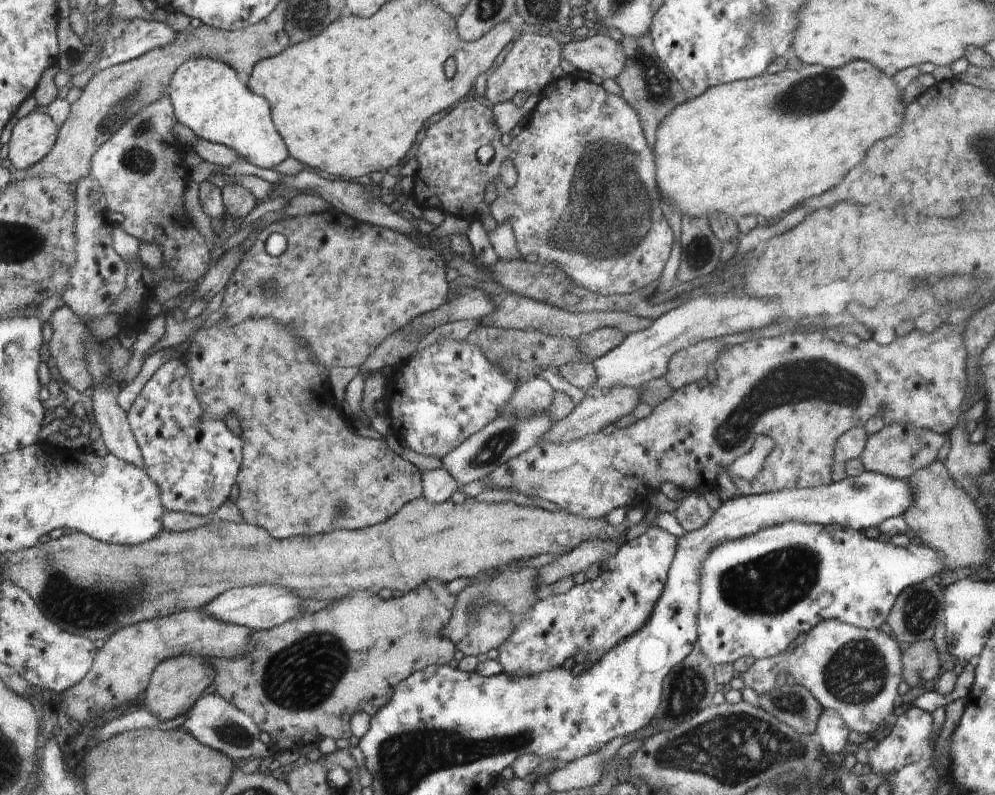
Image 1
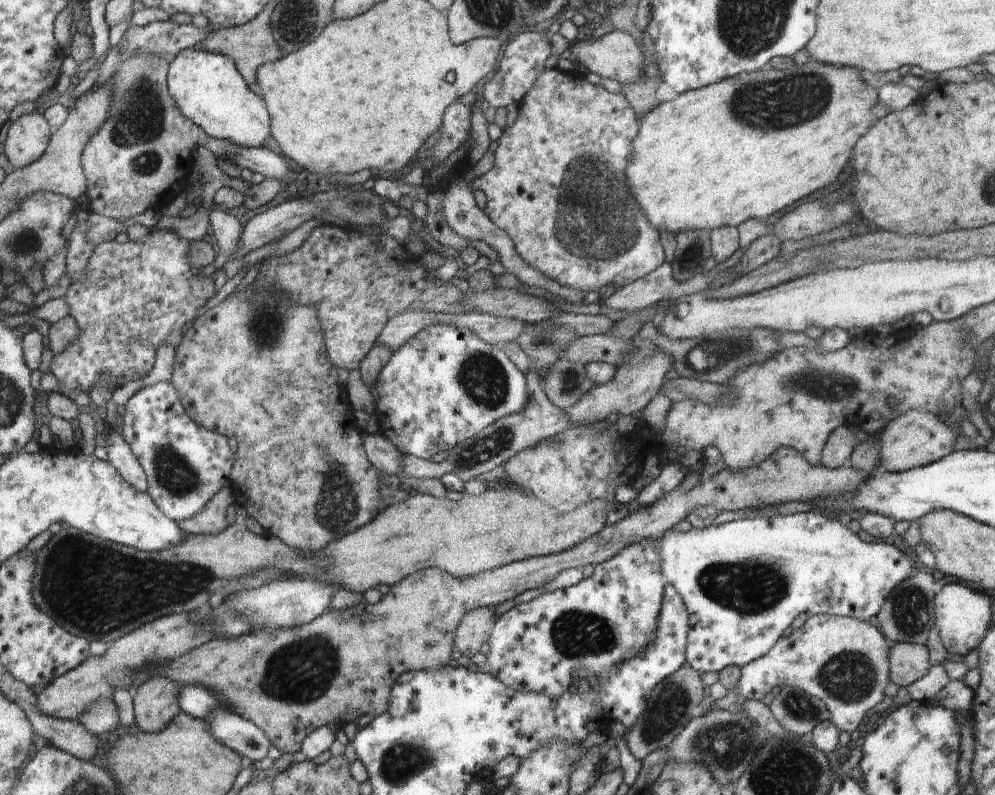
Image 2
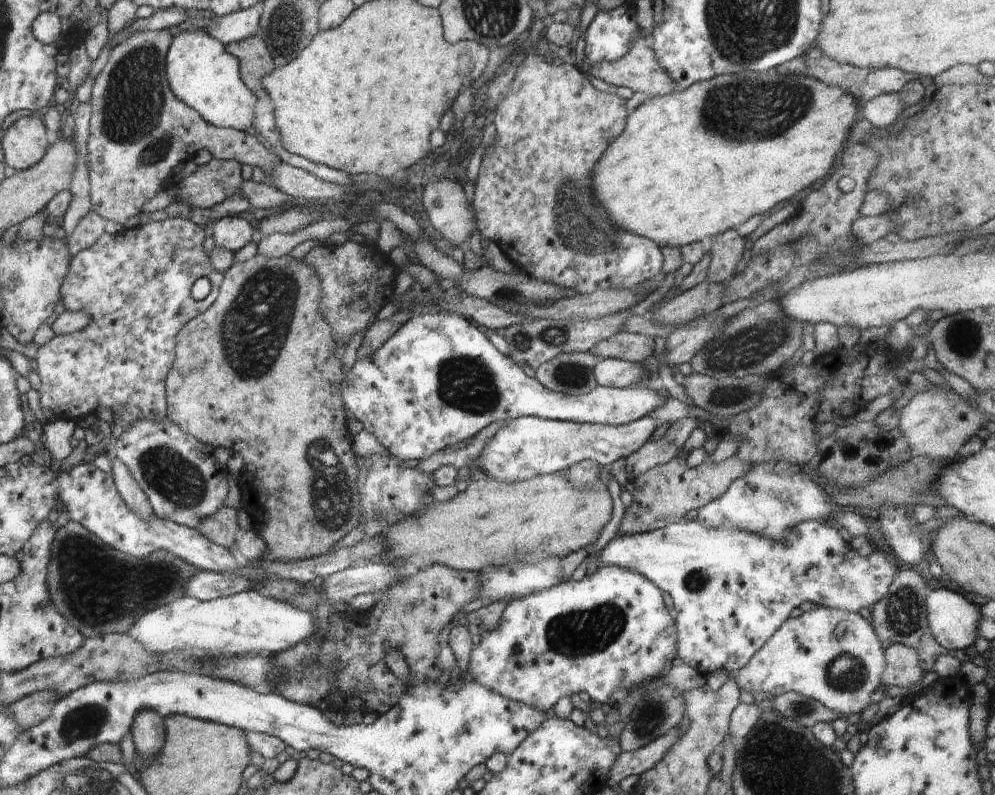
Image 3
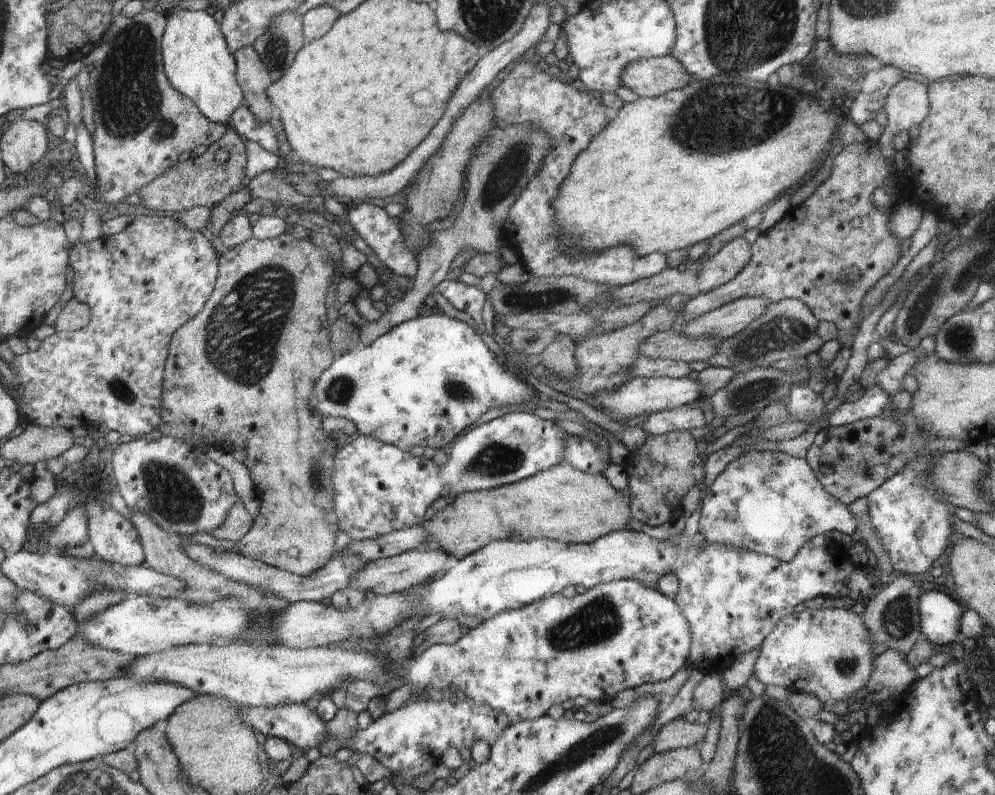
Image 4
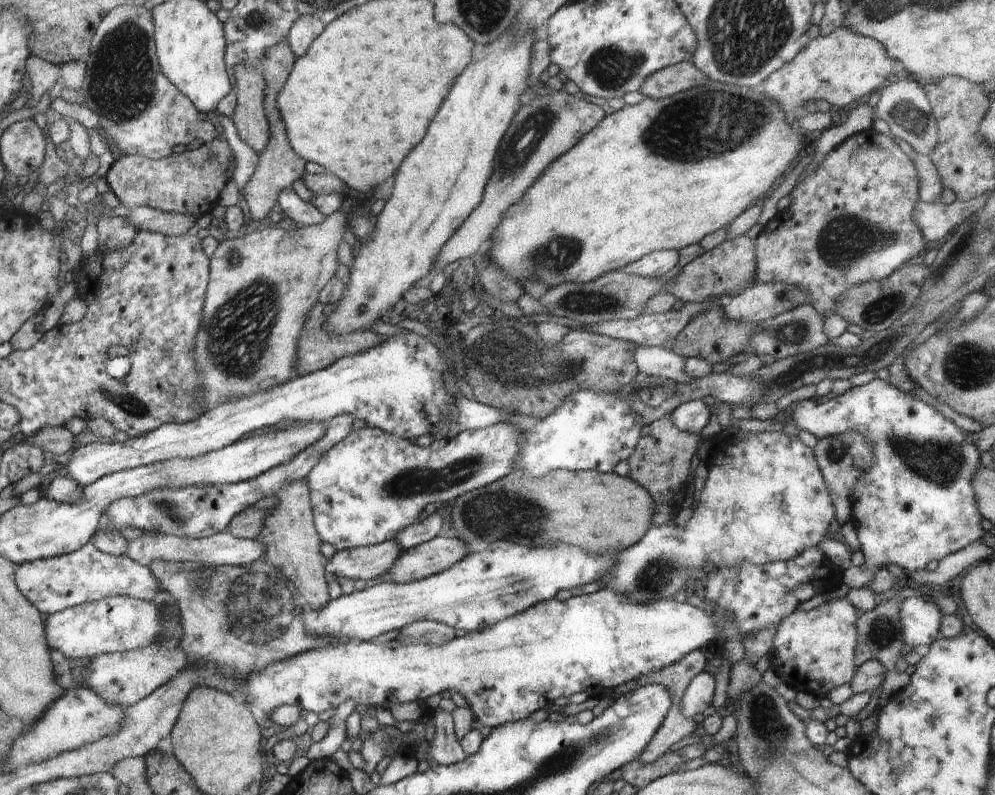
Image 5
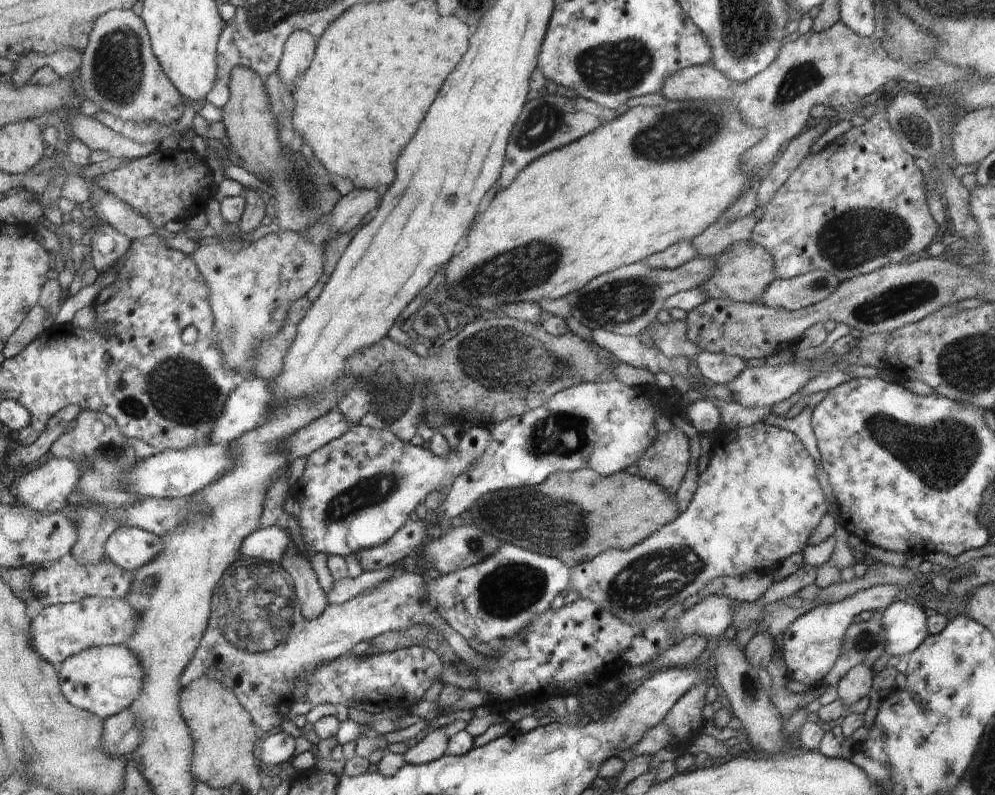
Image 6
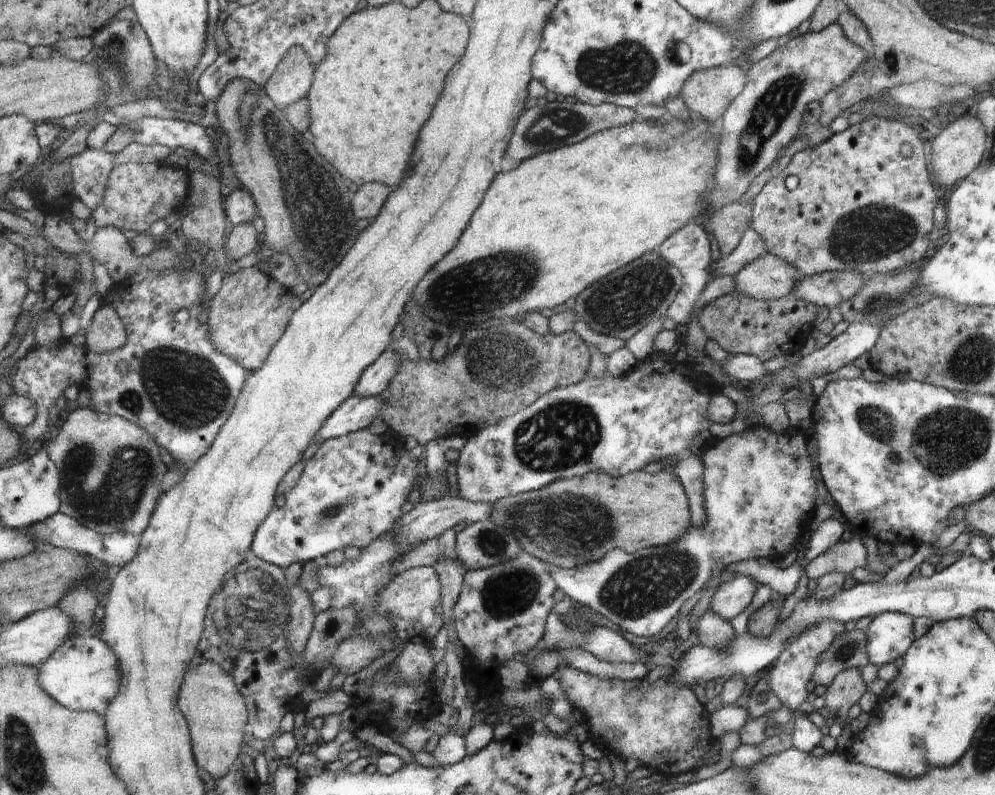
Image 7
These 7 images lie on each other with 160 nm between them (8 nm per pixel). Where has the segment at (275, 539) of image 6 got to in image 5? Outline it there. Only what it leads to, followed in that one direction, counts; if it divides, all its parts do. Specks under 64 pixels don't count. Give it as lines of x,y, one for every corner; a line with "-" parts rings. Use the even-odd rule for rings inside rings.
224,531
202,539
190,539
162,533
144,534
136,540
128,540
128,544
130,546
128,546
128,553
125,556
146,567
154,561
190,563
198,569
221,565
250,566
252,562
259,560
267,552
264,542
259,542
258,539
237,538

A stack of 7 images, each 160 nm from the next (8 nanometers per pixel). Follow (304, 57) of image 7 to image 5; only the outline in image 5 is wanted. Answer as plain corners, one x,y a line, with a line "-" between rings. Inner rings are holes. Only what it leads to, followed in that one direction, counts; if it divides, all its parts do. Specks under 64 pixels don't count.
304,16
292,26
291,34
288,34
288,46
295,58
304,57
315,43
316,38
323,34
326,24
320,22
314,16

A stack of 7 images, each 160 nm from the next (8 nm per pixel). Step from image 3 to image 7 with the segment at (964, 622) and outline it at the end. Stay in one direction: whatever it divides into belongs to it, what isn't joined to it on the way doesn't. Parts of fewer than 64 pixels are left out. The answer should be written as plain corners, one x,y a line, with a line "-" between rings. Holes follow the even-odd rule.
883,613
866,630
868,662
882,667
903,657
915,643
915,620
911,615

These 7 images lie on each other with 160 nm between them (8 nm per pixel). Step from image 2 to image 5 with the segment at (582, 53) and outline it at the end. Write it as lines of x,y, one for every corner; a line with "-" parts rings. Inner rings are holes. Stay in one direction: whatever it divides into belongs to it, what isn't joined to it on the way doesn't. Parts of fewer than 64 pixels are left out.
692,61
665,67
643,82
639,92
649,98
662,99
706,84
706,74

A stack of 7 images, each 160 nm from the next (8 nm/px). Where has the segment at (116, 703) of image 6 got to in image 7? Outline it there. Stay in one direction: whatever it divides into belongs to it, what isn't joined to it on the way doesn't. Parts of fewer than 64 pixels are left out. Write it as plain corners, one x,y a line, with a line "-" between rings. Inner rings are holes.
76,636
40,666
40,684
60,704
74,711
95,711
103,716
120,689
119,659
102,638

